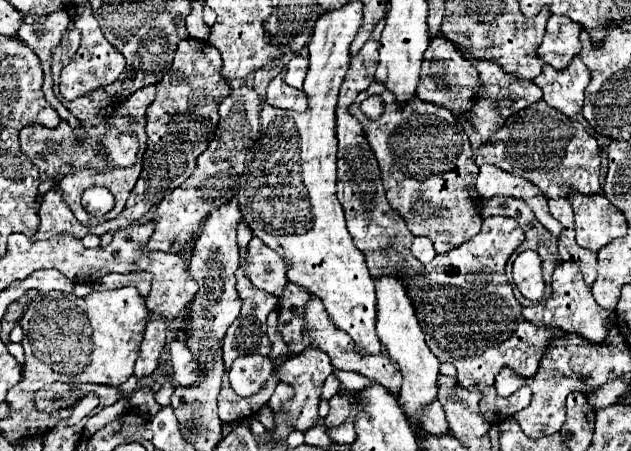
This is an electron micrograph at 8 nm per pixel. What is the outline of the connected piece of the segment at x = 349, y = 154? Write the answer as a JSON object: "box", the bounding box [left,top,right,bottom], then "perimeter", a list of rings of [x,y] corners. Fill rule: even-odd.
{"box":[337,22,563,424],"perimeter":[[[377,22],[377,28],[373,28],[371,32],[371,40],[368,40],[359,50],[359,54],[351,60],[351,66],[347,70],[347,76],[341,84],[341,92],[339,92],[339,104],[337,104],[337,140],[339,140],[339,152],[337,152],[337,198],[343,206],[345,212],[345,220],[347,220],[347,228],[353,236],[355,246],[363,252],[367,268],[371,272],[373,278],[385,276],[385,274],[393,274],[397,278],[403,280],[409,298],[413,300],[419,324],[425,332],[425,340],[431,348],[431,352],[441,360],[441,362],[449,362],[457,368],[457,382],[459,386],[467,388],[467,390],[479,390],[483,394],[481,398],[481,414],[499,424],[507,418],[511,418],[515,412],[523,410],[529,406],[531,402],[531,392],[515,392],[509,398],[501,398],[495,392],[495,376],[503,370],[503,368],[511,368],[515,374],[523,376],[523,378],[531,378],[535,376],[537,368],[539,368],[539,360],[545,352],[545,348],[549,346],[549,342],[557,336],[563,336],[563,330],[559,328],[543,328],[543,326],[535,326],[531,322],[527,322],[521,316],[521,304],[519,300],[513,296],[513,286],[507,282],[505,276],[505,264],[509,260],[509,256],[521,246],[521,242],[525,240],[525,232],[521,230],[521,226],[513,220],[513,218],[505,218],[505,216],[493,216],[493,218],[485,218],[483,220],[483,228],[481,232],[467,240],[465,244],[461,244],[459,248],[455,248],[449,254],[437,254],[429,264],[421,264],[409,250],[411,242],[413,242],[413,234],[409,232],[405,220],[401,220],[401,216],[397,216],[397,212],[393,212],[393,208],[387,204],[385,192],[383,192],[383,184],[381,184],[381,172],[379,172],[379,164],[373,156],[373,150],[369,148],[369,142],[365,140],[365,130],[361,126],[361,122],[349,114],[349,106],[355,102],[357,94],[367,90],[369,84],[373,82],[375,76],[375,68],[379,61],[378,42],[381,36],[381,28],[385,26],[385,22]]]}

